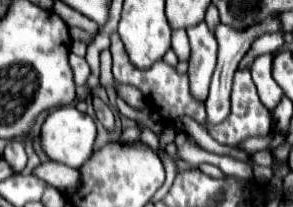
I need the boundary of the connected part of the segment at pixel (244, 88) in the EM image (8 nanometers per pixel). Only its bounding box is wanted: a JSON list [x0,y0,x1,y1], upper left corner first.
[209,70,269,144]

